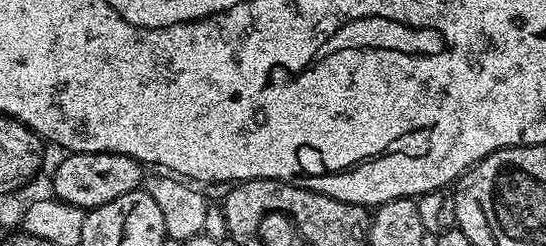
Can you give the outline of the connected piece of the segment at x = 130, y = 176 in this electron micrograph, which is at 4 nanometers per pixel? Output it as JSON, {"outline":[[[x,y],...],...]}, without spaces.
{"outline":[[[81,151],[68,154],[55,171],[54,198],[61,203],[71,203],[75,207],[90,209],[109,205],[125,193],[140,190],[145,171],[133,157],[116,155],[109,151]]]}

